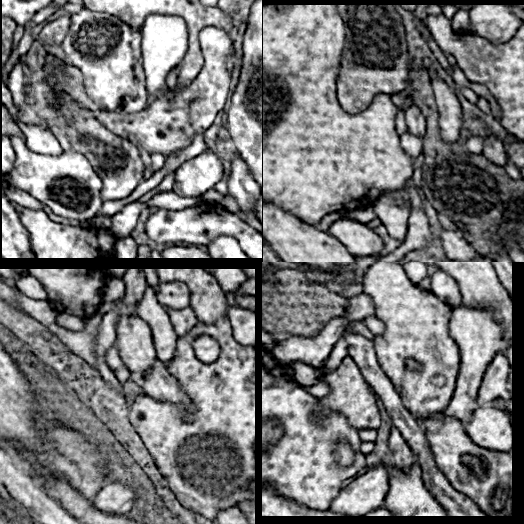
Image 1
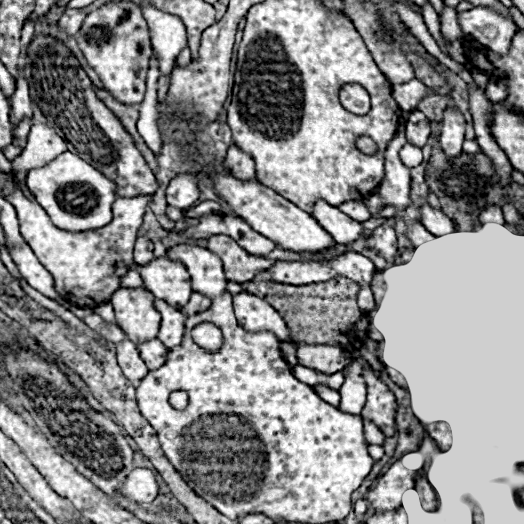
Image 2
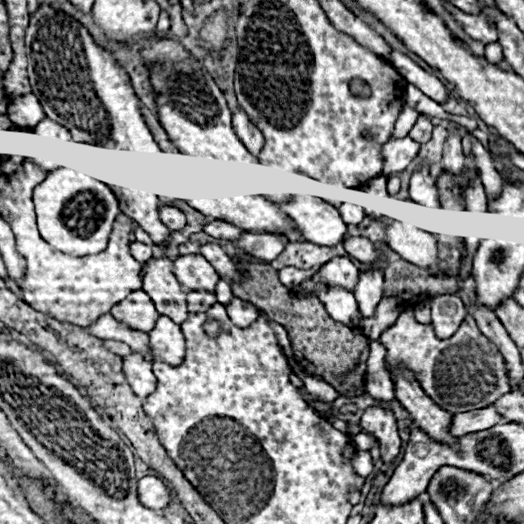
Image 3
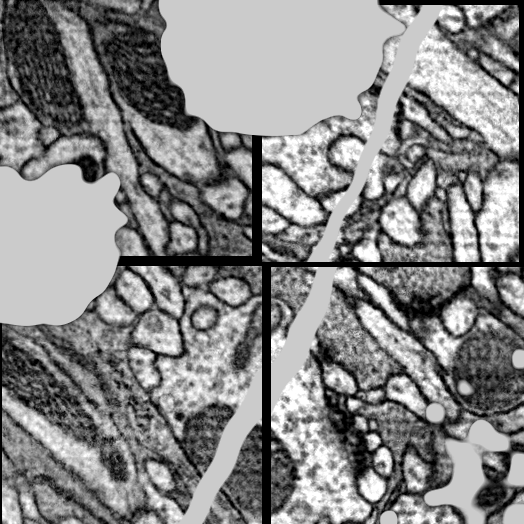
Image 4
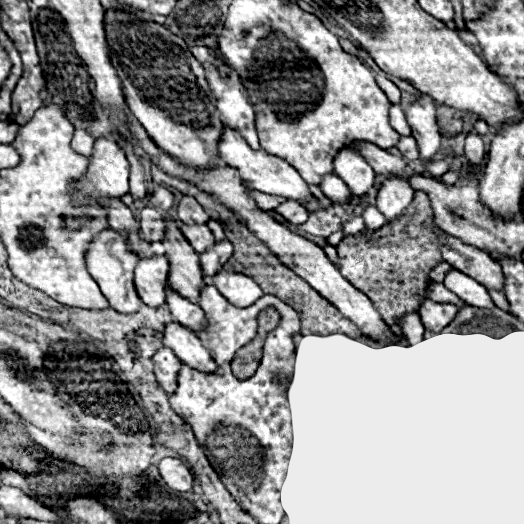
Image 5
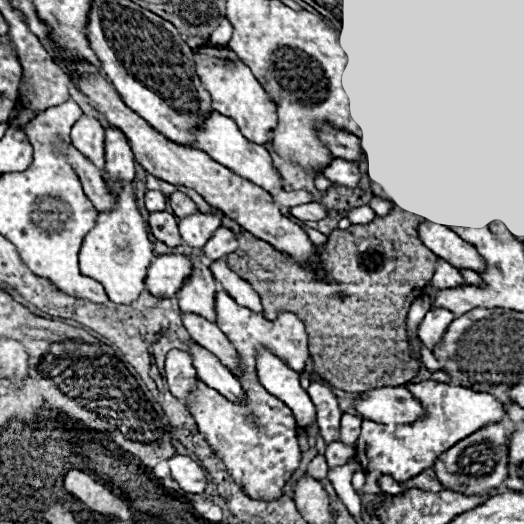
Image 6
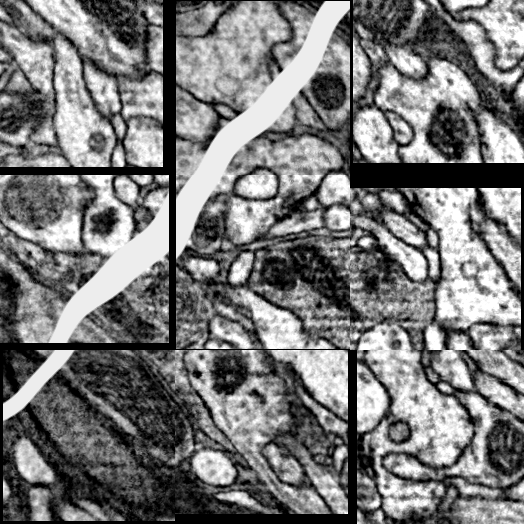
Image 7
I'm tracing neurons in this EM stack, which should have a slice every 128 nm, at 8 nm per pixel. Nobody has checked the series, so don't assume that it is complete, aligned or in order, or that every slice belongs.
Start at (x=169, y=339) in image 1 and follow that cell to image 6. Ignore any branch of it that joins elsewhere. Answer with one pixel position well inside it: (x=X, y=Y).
(x=211, y=370)

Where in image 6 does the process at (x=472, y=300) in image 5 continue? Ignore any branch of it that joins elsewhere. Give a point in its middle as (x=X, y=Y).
(x=446, y=277)

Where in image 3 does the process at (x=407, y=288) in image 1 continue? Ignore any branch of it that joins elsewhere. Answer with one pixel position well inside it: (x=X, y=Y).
(x=463, y=372)

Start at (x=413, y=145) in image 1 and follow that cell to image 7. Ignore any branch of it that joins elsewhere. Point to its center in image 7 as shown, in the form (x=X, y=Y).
(x=301, y=162)

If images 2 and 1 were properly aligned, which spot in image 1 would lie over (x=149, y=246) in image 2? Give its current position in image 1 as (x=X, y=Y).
(x=150, y=242)

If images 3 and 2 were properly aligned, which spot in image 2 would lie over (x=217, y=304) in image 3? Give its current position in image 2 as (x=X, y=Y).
(x=219, y=292)

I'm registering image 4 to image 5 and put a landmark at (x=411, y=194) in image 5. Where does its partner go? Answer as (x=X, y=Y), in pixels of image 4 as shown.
(x=411, y=201)

